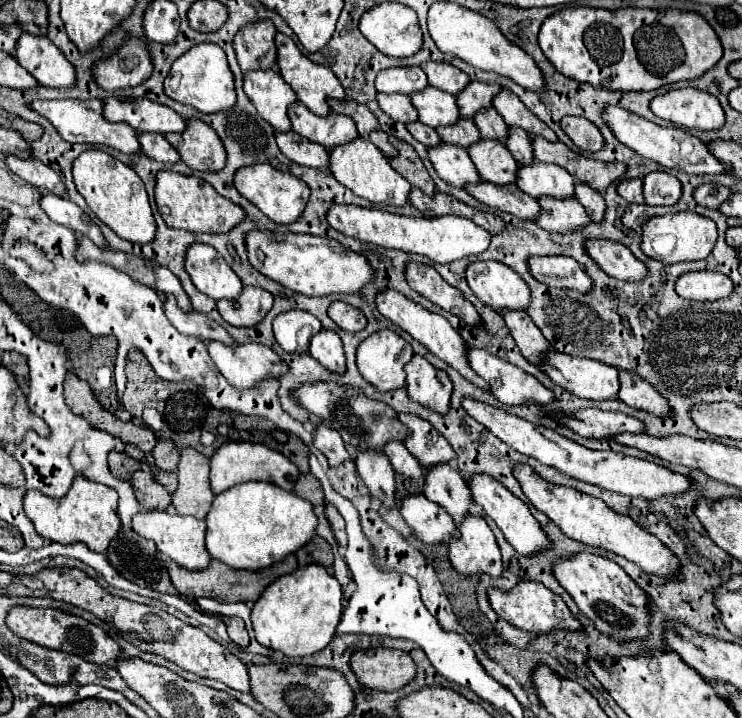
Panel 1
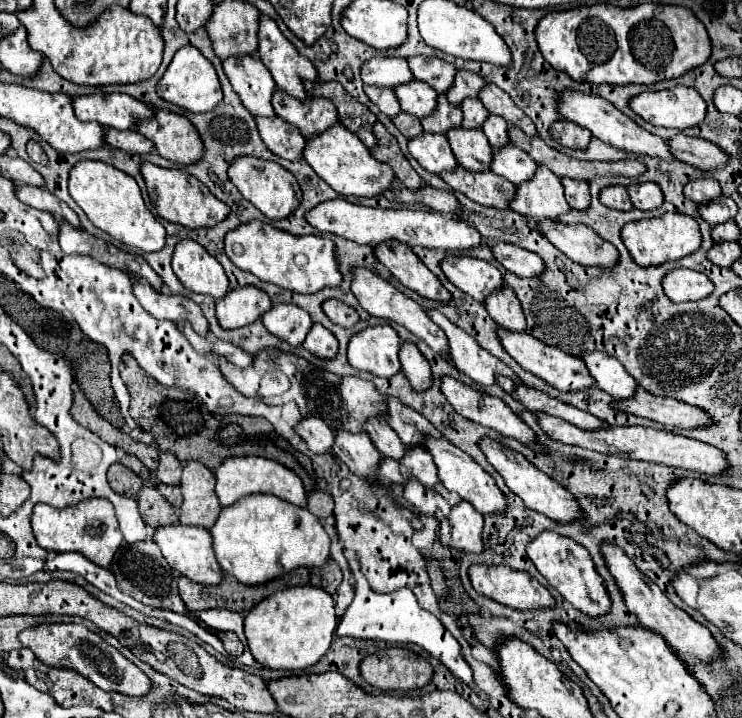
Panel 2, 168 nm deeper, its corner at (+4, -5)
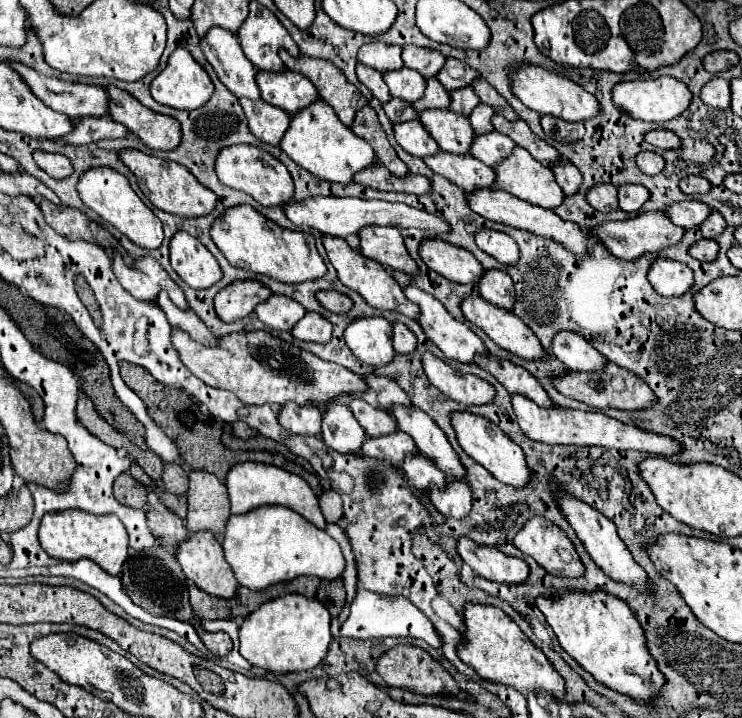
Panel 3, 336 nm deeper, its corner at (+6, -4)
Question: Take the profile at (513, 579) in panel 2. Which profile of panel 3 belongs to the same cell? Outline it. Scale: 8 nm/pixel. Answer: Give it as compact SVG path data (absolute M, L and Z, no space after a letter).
M470 537L458 539L458 553L474 569L476 575L490 581L522 583L530 573L524 559L510 557L496 547L476 545L476 541L472 541Z

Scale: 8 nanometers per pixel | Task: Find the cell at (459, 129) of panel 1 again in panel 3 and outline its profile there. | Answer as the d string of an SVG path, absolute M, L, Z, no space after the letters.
M436 77L426 79L426 91L424 91L424 99L416 101L414 109L418 113L422 113L424 109L448 109L450 105L450 95L448 91L440 85L440 81Z

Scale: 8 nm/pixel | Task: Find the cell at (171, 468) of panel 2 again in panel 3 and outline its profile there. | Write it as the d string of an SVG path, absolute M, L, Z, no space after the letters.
M176 463L166 465L162 481L164 481L164 489L168 493L186 495L186 491L188 491L188 473L182 465L176 465Z

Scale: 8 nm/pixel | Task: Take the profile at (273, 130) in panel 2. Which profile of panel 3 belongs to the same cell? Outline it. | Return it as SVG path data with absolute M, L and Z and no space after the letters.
M240 97L238 101L240 101L240 105L242 105L244 113L246 113L250 131L260 141L266 141L270 145L278 145L282 135L286 133L286 129L290 125L290 115L284 113L276 105L268 105L262 99L260 101L252 101L252 99Z

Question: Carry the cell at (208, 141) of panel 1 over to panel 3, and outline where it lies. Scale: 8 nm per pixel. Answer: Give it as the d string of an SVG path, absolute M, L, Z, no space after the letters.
M106 87L108 93L108 115L128 127L130 133L140 137L150 149L170 151L180 145L180 125L172 117L160 115L150 111L148 107L140 105L130 93L118 87Z

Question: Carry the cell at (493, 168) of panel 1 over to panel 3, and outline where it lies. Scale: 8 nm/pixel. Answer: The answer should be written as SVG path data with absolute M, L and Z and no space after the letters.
M426 109L424 113L420 113L420 123L442 151L460 155L470 153L474 131L470 127L468 117L452 113L448 109Z

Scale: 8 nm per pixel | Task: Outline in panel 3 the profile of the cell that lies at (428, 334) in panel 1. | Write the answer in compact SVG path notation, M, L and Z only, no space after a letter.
M322 235L322 243L324 243L324 249L326 249L326 253L328 253L330 263L332 263L334 269L338 271L338 279L340 279L346 287L358 291L358 293L366 299L368 305L372 305L372 307L376 307L376 309L392 309L392 311L398 311L398 313L402 313L402 315L406 315L406 317L410 317L410 319L418 319L418 309L416 309L416 305L404 297L402 287L394 281L394 277L388 273L388 269L384 269L378 261L372 261L372 259L362 257L360 251L352 249L344 239L324 237L324 235Z

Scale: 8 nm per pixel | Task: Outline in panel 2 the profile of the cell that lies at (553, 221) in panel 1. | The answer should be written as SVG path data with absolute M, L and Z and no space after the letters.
M538 166L536 176L516 188L516 198L510 202L510 210L540 222L542 218L556 220L560 214L570 212L570 206L564 198L560 178L546 166Z

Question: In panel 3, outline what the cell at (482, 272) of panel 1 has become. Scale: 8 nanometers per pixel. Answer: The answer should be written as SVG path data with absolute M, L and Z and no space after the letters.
M422 239L418 255L432 271L456 283L472 283L482 275L480 263L468 249L442 239Z

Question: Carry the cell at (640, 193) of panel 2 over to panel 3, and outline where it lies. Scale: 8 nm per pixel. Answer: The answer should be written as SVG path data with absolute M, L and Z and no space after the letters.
M620 185L618 187L618 207L626 213L638 213L648 201L650 193L642 185Z

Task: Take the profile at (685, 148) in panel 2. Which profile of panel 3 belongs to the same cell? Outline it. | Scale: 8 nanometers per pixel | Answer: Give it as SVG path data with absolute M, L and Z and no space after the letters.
M668 129L648 131L644 139L646 139L650 145L662 147L662 149L678 149L678 147L680 147L680 139L678 139L672 131L668 131Z

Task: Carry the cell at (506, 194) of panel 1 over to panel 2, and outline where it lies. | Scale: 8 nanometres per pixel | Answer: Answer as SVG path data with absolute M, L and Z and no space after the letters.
M458 166L454 172L442 174L442 180L474 202L498 210L508 210L516 194L516 186L494 172L468 172Z

